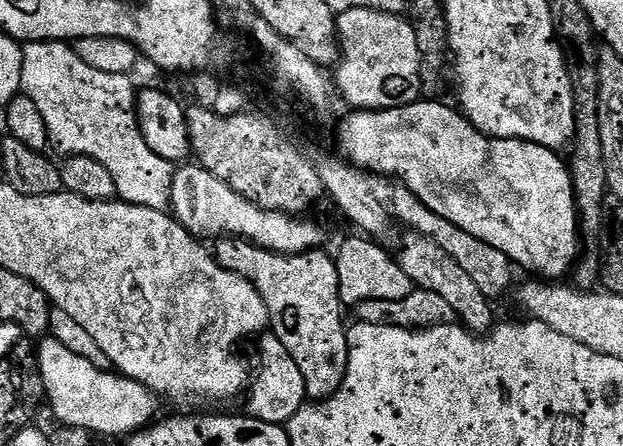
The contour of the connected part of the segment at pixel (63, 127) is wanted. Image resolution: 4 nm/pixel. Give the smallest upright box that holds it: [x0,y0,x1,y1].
[21,41,175,210]

